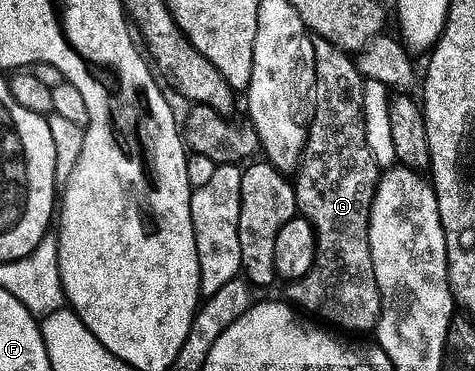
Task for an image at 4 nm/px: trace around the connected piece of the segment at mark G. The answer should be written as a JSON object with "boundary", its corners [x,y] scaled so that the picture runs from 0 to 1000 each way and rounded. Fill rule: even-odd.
{"boundary":[[[674,102],[661,105],[659,121],[663,124],[663,189],[667,191],[663,208],[663,229],[667,226],[667,283],[659,291],[659,326],[648,326],[646,334],[642,410],[634,420],[634,450],[621,466],[621,504],[625,512],[627,574],[655,598],[655,609],[667,633],[667,693],[663,695],[663,717],[655,717],[655,739],[646,739],[636,755],[619,755],[606,768],[608,801],[604,801],[604,809],[615,827],[632,836],[636,844],[648,846],[653,854],[657,854],[655,849],[669,852],[672,860],[686,863],[686,868],[676,865],[686,876],[703,873],[703,879],[693,876],[703,887],[720,884],[726,895],[783,898],[792,887],[802,854],[802,795],[798,792],[798,760],[789,749],[789,706],[781,695],[777,623],[781,620],[781,571],[785,566],[785,547],[789,544],[789,523],[794,520],[794,493],[802,488],[806,464],[783,420],[781,396],[775,394],[773,383],[773,340],[766,323],[766,243],[773,216],[760,202],[754,164],[737,143]]]}

